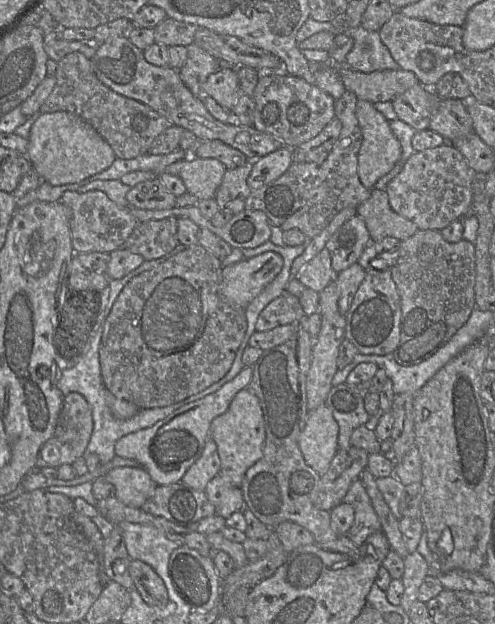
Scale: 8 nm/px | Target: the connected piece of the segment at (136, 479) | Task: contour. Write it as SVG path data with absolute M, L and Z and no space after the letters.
M115 467L104 477L114 486L114 496L123 504L133 508L141 508L153 496L157 487L143 468Z

